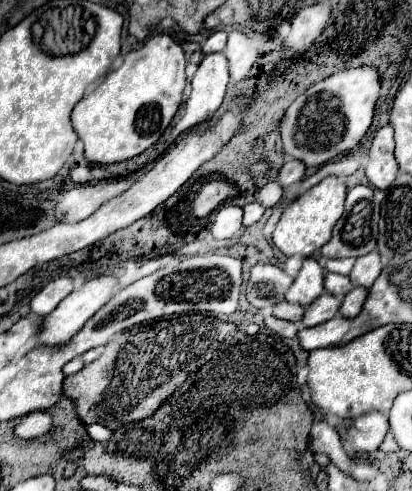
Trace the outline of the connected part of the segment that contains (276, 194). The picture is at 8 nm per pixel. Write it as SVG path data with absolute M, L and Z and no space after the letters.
M269 181L267 185L261 187L261 191L257 193L257 201L263 205L263 207L275 207L283 197L283 189L279 187L277 181Z

